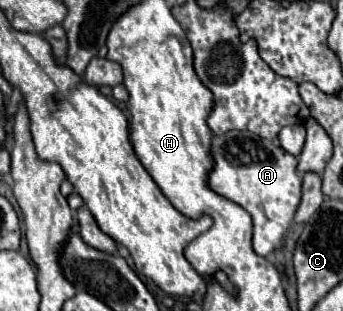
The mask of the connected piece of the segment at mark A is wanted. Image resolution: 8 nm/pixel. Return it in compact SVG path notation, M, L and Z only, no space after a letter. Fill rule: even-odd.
M228 131L214 135L210 145L214 167L208 173L208 187L246 209L254 221L254 251L268 255L282 245L294 211L300 203L302 179L296 173L296 157L286 153L280 145L260 139L248 131Z

